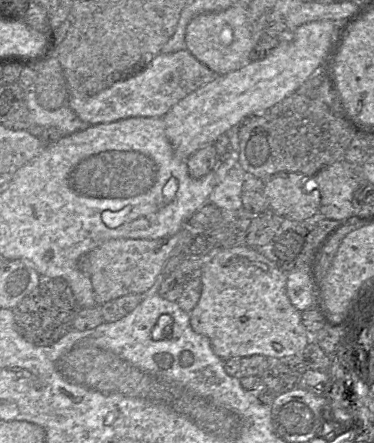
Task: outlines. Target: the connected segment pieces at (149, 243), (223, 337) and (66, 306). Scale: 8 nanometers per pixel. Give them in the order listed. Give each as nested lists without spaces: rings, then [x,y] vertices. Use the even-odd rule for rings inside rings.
[[[182,228],[172,236],[160,239],[109,240],[93,249],[88,256],[91,262],[91,282],[98,307],[126,295],[142,295],[149,291],[162,277],[163,266],[172,255],[179,253],[180,246],[188,243],[194,235],[189,228]]]
[[[246,245],[218,250],[203,260],[200,271],[201,296],[190,312],[192,329],[206,336],[214,353],[226,361],[262,355],[272,361],[286,361],[301,354],[311,341],[302,322],[302,312],[291,303],[287,294],[287,273],[259,252]]]
[[[42,278],[39,285],[12,309],[14,328],[27,342],[36,346],[51,346],[73,329],[79,312],[69,283],[63,278]]]

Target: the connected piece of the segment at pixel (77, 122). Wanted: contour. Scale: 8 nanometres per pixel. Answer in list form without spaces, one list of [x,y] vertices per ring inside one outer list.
[[[35,85],[24,88],[24,91],[31,116],[31,125],[57,128],[62,136],[83,131],[91,126],[82,121],[68,105],[64,105],[56,110],[42,108],[37,101]]]

